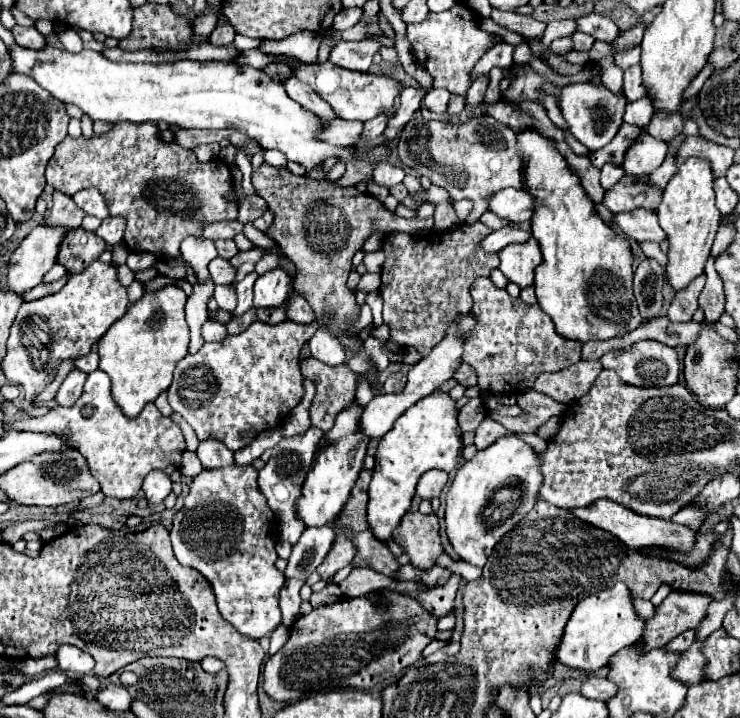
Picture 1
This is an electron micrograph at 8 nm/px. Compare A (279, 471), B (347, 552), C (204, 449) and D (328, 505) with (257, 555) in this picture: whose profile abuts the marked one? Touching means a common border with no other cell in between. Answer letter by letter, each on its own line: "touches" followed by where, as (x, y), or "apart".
A: touches (268, 505)
B: apart
C: touches (218, 467)
D: apart

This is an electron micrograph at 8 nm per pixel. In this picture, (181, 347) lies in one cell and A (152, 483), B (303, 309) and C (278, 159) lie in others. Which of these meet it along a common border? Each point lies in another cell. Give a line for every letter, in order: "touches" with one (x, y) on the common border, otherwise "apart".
A: apart
B: apart
C: apart

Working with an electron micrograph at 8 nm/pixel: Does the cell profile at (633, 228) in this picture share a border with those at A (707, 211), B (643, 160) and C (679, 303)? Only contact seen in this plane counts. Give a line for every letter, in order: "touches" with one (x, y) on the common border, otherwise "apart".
A: touches (661, 226)
B: apart
C: apart

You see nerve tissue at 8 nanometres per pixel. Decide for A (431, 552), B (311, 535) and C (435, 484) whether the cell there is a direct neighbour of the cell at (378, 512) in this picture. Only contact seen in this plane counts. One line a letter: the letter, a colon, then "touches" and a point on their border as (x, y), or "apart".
A: touches (399, 523)
B: apart
C: touches (427, 471)

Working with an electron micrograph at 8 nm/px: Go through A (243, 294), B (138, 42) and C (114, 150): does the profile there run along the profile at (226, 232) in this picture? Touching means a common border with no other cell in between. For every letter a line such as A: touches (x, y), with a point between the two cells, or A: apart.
A: apart
B: apart
C: touches (214, 221)

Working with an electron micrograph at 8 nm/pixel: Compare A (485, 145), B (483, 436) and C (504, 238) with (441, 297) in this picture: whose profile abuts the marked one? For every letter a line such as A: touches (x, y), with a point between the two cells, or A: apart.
A: touches (472, 223)
B: apart
C: touches (482, 249)

